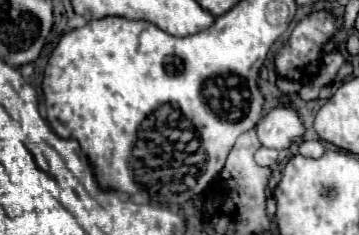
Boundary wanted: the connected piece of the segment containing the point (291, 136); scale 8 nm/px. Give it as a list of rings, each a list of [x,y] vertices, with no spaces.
[[[278,105],[256,125],[258,139],[268,149],[288,149],[294,141],[302,141],[304,123],[296,109]]]

